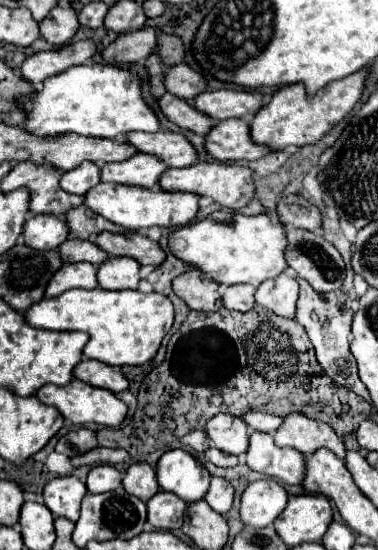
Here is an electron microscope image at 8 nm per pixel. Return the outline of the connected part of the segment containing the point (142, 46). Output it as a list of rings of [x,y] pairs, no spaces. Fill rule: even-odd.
[[[140,28],[128,34],[120,34],[102,52],[108,64],[136,64],[144,62],[156,48],[156,30]]]

